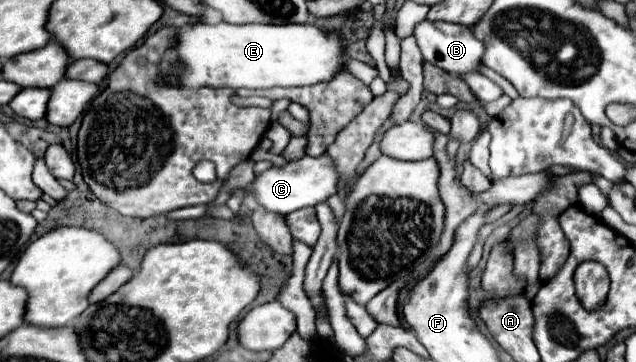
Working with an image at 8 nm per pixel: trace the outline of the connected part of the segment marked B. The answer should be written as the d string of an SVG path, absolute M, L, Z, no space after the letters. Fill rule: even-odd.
M421 21L415 25L413 29L413 37L423 53L423 59L427 63L433 63L441 69L445 69L451 75L463 75L463 73L471 73L477 71L477 67L481 65L481 55L485 51L485 45L481 41L477 41L471 33L469 27L465 25L457 25L457 23L445 23L445 21Z

